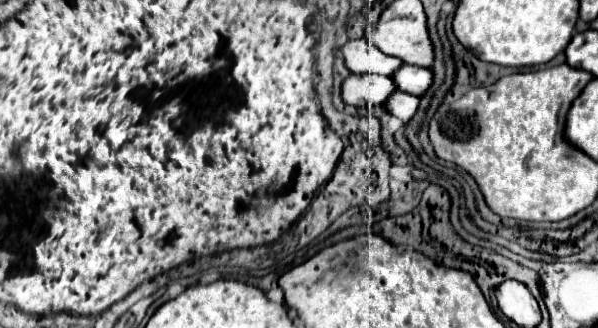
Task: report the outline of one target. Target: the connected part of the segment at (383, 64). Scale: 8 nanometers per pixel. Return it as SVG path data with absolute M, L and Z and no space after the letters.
M365 37L347 41L341 51L345 57L345 65L351 73L379 73L393 77L395 71L403 65L399 57L385 55L375 45L371 45Z

